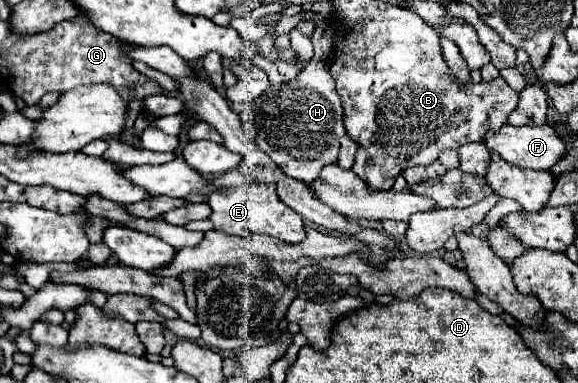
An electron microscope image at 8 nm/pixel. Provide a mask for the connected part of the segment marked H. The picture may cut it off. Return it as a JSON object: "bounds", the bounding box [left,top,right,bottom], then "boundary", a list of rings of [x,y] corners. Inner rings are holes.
{"bounds":[253,21,345,185],"boundary":[[[331,21],[317,25],[311,35],[315,55],[307,67],[291,81],[269,85],[253,103],[257,145],[269,157],[285,157],[285,173],[307,185],[317,181],[321,169],[335,163],[339,157],[339,139],[345,135],[343,105],[335,91],[335,81],[329,75],[329,55],[333,47]]]}

